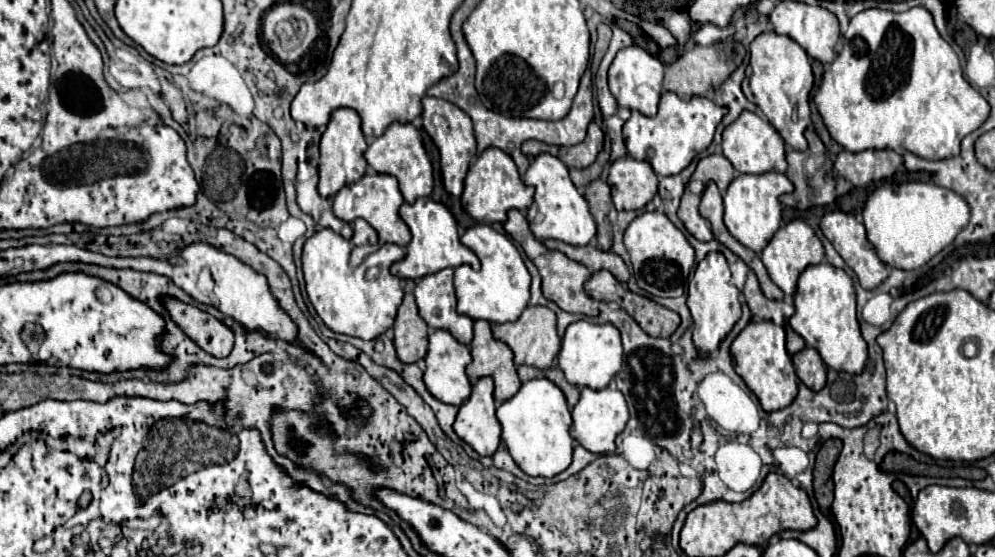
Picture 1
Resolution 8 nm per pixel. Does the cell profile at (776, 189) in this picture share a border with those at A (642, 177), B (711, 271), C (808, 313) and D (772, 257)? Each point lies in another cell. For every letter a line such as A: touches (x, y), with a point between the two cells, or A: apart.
A: apart
B: apart
C: apart
D: touches (770, 239)

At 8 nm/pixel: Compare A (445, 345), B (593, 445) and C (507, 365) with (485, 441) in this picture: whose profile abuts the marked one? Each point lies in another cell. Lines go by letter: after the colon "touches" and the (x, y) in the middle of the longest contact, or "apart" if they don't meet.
A: touches (468, 397)
B: apart
C: touches (493, 386)

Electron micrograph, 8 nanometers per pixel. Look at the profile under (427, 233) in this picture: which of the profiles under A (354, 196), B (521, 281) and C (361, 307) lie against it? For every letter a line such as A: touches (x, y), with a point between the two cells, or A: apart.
A: touches (405, 223)
B: touches (472, 252)
C: touches (395, 262)

